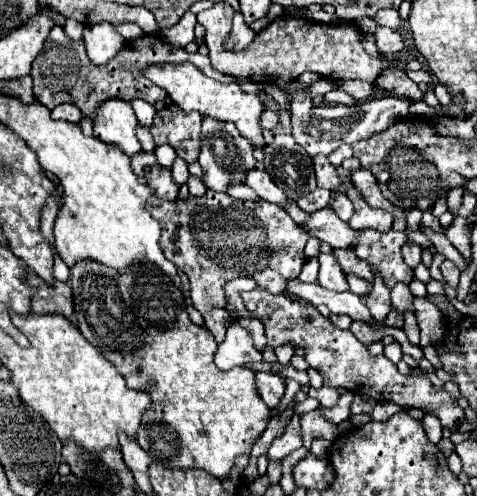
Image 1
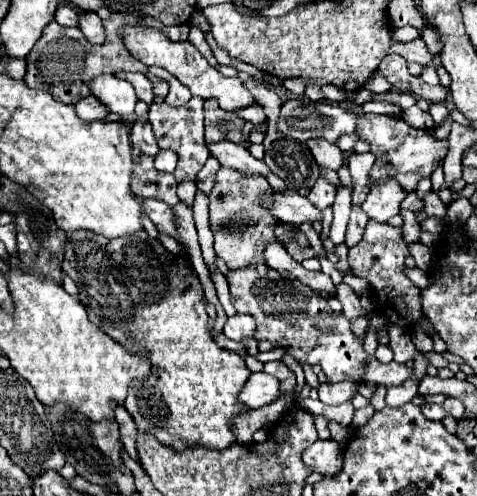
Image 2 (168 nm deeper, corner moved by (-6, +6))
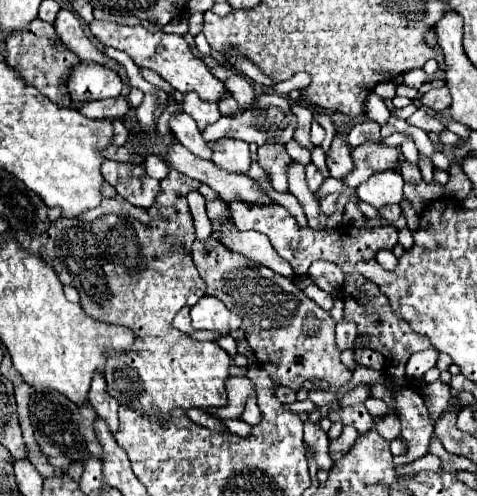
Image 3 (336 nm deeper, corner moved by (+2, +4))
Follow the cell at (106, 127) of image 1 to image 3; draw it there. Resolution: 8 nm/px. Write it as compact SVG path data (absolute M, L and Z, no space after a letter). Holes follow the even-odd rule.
M80 62L76 68L72 68L66 86L70 98L78 104L78 102L116 98L122 94L124 84L114 70L104 68L102 64Z

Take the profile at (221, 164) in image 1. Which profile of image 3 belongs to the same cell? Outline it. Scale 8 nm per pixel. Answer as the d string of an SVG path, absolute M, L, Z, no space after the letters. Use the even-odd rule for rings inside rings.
M186 92L182 104L184 104L184 112L190 114L190 116L196 120L196 124L198 124L200 130L206 128L208 124L214 124L214 122L222 116L220 110L218 110L218 104L200 100L200 98L196 96L196 92Z

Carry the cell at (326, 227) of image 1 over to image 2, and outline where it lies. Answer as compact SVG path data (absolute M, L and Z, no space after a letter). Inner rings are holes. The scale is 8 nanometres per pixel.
M286 190L286 194L276 194L276 200L270 204L270 212L282 220L290 222L294 226L302 226L304 222L316 222L322 220L322 210L312 206L312 202L306 196L300 196L292 190Z

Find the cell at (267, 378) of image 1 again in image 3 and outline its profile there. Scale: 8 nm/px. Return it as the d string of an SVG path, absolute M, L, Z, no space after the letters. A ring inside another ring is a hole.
M236 376L236 378L228 378L226 384L226 394L228 394L228 404L220 410L214 412L216 418L238 418L244 412L244 404L246 398L254 392L252 382L246 376Z

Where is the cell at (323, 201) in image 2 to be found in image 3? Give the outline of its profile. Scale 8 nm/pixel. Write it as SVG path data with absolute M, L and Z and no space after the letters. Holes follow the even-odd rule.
M312 162L306 166L306 180L308 180L308 186L310 186L310 190L312 190L312 192L316 192L316 190L320 188L322 180L324 180L322 172L320 172Z

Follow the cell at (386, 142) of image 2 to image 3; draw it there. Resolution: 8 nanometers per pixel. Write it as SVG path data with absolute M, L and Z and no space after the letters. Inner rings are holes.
M364 142L356 148L352 148L352 160L354 170L344 176L344 184L350 188L358 188L358 184L366 182L372 174L382 170L398 170L400 166L400 148L388 148L382 142Z

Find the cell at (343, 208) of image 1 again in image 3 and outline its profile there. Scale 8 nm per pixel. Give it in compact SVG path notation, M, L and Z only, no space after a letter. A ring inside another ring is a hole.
M290 140L290 142L286 144L286 152L290 154L292 160L302 162L302 164L310 164L310 162L308 162L308 160L310 160L310 150L304 148L304 146L300 146L296 140Z

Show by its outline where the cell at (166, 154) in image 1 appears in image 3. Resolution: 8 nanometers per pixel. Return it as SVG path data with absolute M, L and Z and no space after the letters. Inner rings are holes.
M146 156L146 172L156 180L164 180L164 176L170 172L170 166L164 164L158 156Z

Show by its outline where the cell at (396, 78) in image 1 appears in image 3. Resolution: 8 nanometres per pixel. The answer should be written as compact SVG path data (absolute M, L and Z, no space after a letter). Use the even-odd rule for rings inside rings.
M448 86L434 88L422 96L422 104L430 110L446 110L452 104L452 96L448 92Z

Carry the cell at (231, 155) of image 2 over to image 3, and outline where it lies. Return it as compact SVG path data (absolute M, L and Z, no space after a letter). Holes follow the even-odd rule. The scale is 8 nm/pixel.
M180 112L180 116L172 116L172 124L168 124L168 128L172 128L172 134L180 140L180 144L184 144L196 156L200 156L200 158L212 156L212 150L208 148L206 140L202 138L196 122L186 112Z

